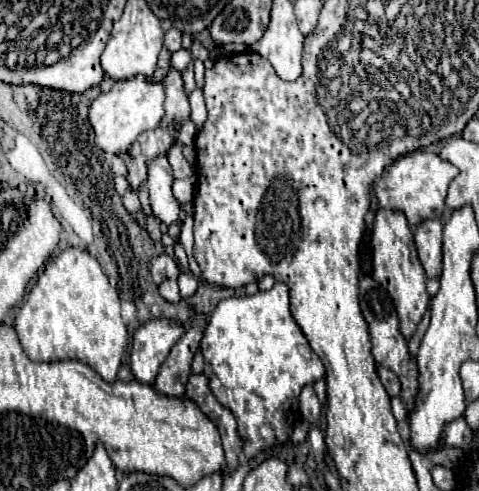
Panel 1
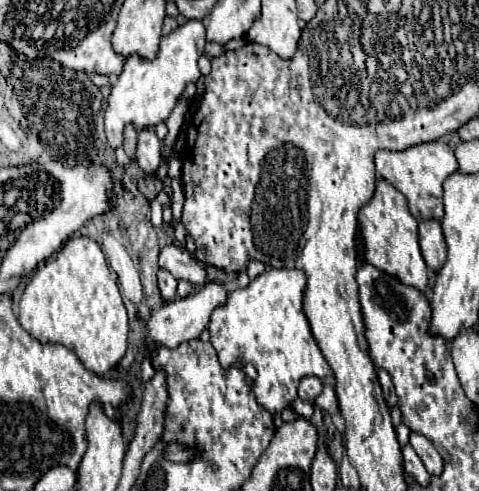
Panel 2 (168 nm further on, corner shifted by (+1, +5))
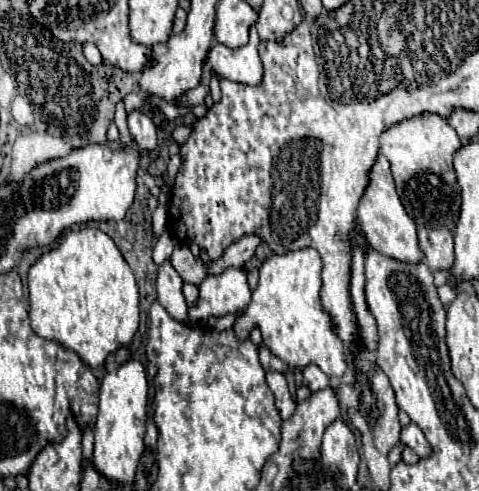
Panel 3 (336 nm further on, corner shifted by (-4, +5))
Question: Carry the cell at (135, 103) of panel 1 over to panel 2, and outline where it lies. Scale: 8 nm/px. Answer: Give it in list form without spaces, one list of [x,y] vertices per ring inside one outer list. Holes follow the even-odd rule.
[[[187,20],[173,34],[161,38],[161,52],[153,60],[145,60],[139,54],[127,58],[123,72],[113,82],[109,108],[105,114],[105,134],[111,148],[119,148],[123,144],[125,124],[135,124],[135,128],[141,130],[141,128],[151,128],[169,118],[183,88],[189,82],[197,82],[201,76],[197,60],[203,54],[203,46],[205,46],[205,28],[201,20]]]

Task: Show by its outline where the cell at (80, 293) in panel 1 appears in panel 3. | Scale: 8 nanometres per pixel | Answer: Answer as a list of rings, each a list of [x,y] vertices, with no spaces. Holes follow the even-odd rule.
[[[98,228],[72,230],[62,238],[62,242],[56,248],[42,254],[38,262],[30,268],[28,290],[30,290],[28,316],[32,330],[40,338],[58,340],[68,350],[74,350],[82,358],[82,362],[90,368],[102,366],[112,352],[116,352],[118,348],[126,348],[138,330],[140,302],[136,279],[126,260],[122,258],[120,250],[112,242],[112,238]]]

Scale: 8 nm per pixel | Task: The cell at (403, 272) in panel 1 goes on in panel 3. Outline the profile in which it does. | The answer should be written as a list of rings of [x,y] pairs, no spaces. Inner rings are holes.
[[[378,156],[376,164],[370,172],[370,184],[358,206],[358,222],[366,234],[366,240],[372,246],[372,250],[378,250],[378,252],[382,252],[398,262],[406,262],[406,264],[418,264],[424,260],[424,254],[418,246],[416,222],[404,210],[404,206],[396,194],[396,188],[394,188],[390,164],[382,156]]]

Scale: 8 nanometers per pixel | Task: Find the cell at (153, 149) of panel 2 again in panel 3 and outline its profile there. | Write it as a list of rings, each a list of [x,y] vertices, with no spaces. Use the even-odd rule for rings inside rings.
[[[138,110],[132,112],[128,116],[128,128],[142,152],[152,152],[158,148],[158,128],[154,126],[154,120],[150,114],[144,114]]]

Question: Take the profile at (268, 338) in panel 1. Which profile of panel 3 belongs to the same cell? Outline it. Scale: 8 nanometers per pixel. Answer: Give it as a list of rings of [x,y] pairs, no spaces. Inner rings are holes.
[[[314,248],[270,256],[260,266],[258,288],[252,292],[250,304],[236,318],[232,328],[240,340],[248,340],[250,332],[258,328],[262,334],[262,346],[278,356],[288,366],[288,372],[316,364],[328,376],[342,376],[348,368],[346,354],[342,342],[332,332],[330,316],[320,306],[320,270],[320,254]]]

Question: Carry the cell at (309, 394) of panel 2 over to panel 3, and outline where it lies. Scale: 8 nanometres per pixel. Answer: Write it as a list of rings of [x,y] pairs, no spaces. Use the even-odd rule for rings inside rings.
[[[314,364],[306,366],[304,368],[304,386],[308,386],[312,392],[318,392],[318,390],[324,390],[330,386],[330,378]]]

